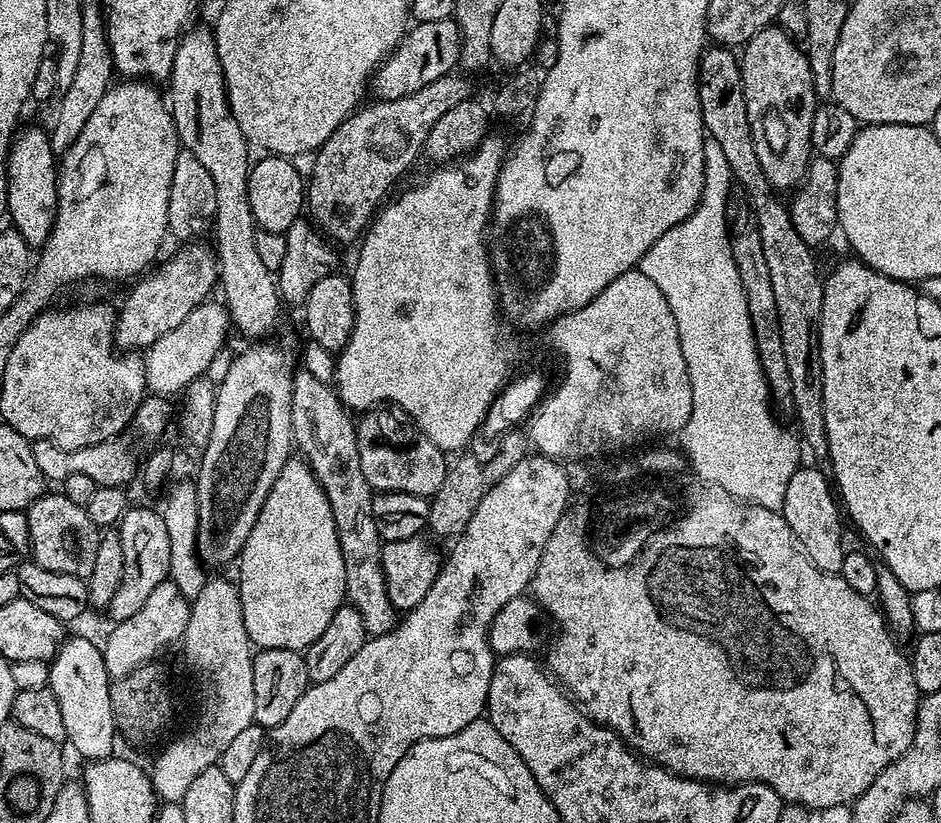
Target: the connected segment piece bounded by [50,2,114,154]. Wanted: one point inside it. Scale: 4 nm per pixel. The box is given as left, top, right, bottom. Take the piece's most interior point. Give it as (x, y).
(93, 78)

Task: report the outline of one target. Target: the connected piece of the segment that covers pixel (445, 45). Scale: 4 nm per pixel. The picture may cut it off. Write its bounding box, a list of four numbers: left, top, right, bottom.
[370,19,460,100]

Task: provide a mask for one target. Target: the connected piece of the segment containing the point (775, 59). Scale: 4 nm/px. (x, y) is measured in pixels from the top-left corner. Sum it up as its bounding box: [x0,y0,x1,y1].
[739,26,818,190]

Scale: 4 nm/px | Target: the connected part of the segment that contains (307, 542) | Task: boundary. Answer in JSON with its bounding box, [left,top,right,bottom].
[239,458,346,650]

